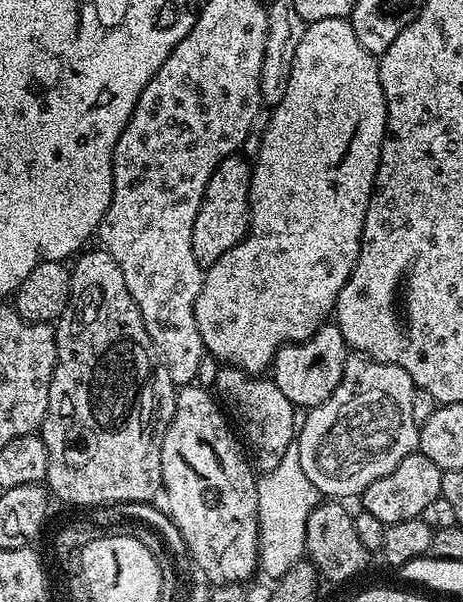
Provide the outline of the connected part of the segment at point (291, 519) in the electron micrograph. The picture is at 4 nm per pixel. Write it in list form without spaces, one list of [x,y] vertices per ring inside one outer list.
[[[292,446],[283,454],[282,461],[257,482],[257,566],[260,575],[270,576],[265,578],[276,582],[303,559],[307,518],[318,502],[317,487],[307,474],[303,474],[299,450]]]

